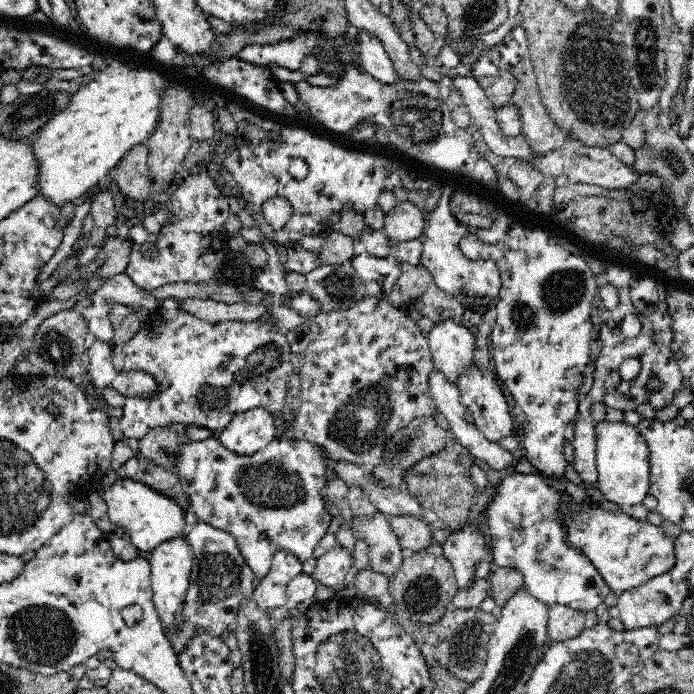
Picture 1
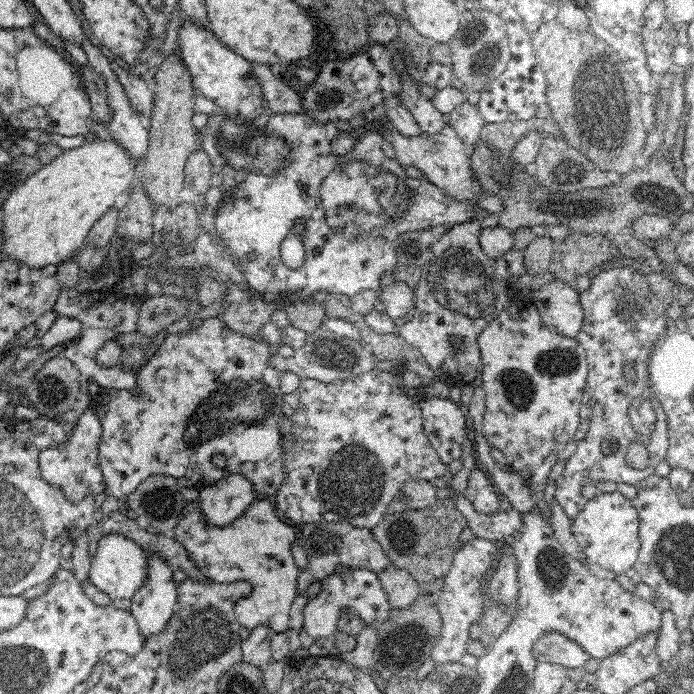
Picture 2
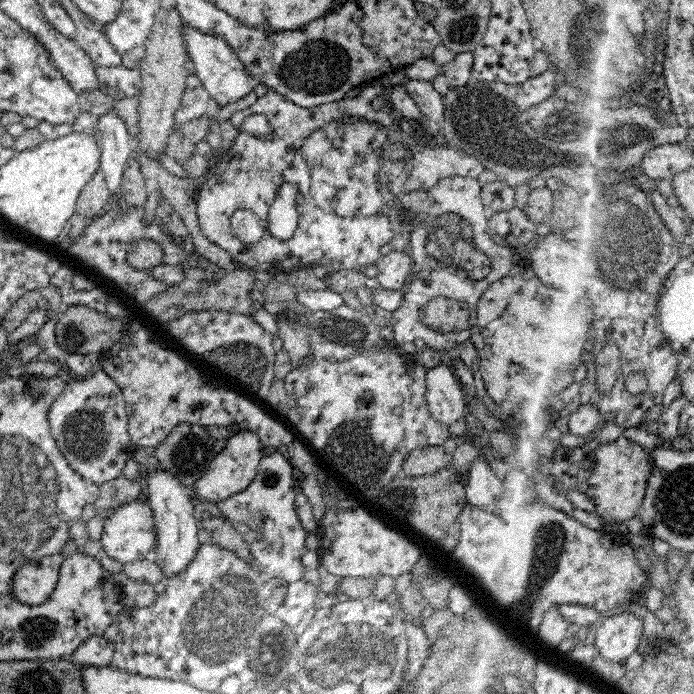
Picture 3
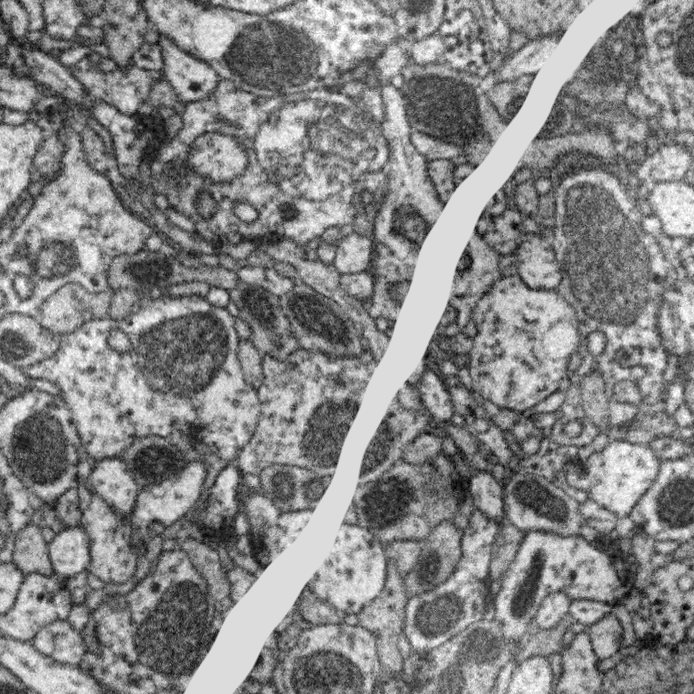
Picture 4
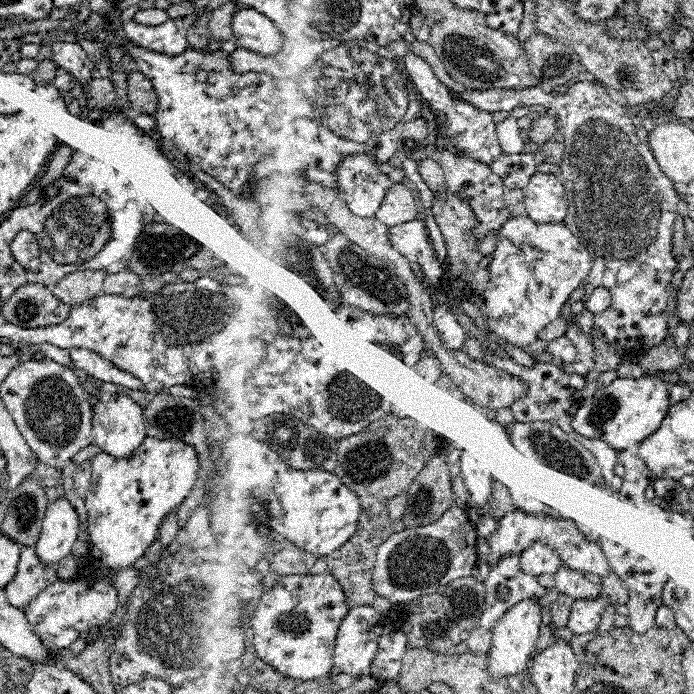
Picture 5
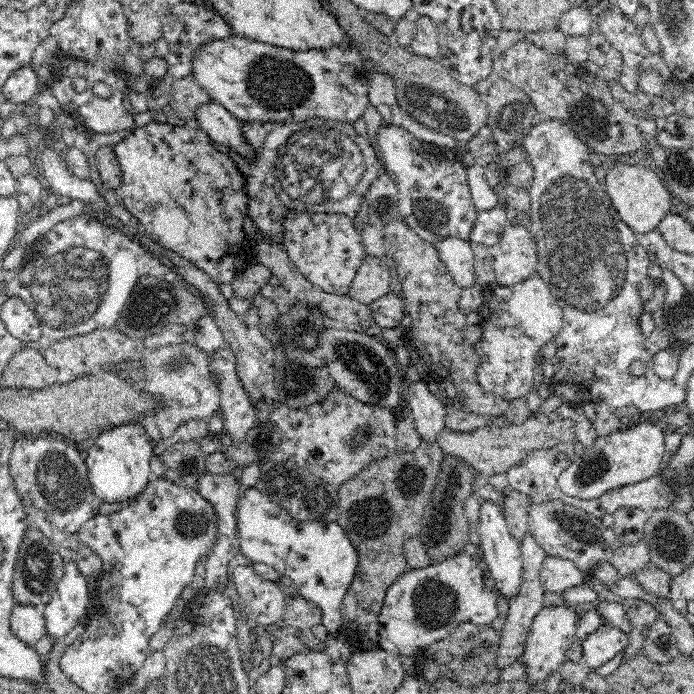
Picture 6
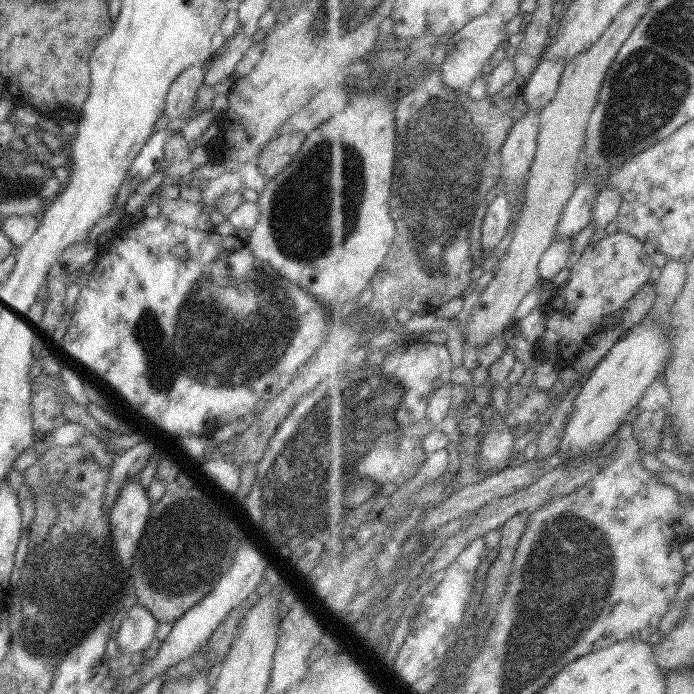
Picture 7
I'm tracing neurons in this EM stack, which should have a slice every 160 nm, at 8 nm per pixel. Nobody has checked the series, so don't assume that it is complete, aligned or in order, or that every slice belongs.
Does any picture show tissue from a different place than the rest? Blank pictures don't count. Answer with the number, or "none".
7

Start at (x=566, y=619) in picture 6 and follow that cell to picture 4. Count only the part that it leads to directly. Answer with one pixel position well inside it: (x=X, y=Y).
(x=531, y=684)

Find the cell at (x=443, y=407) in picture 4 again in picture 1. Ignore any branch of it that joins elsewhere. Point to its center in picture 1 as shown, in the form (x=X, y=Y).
(x=452, y=348)

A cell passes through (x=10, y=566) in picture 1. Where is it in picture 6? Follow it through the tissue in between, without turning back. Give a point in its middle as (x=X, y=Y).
(x=26, y=622)

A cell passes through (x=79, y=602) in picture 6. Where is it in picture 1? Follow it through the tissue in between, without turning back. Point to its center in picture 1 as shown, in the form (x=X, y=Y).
(x=138, y=514)

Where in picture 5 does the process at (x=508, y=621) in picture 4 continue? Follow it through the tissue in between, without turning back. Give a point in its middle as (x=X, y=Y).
(x=518, y=530)

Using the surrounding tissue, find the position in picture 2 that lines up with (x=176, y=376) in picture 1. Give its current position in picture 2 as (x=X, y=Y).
(x=166, y=426)

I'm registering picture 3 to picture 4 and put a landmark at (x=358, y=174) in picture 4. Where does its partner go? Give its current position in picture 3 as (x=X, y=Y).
(x=399, y=193)

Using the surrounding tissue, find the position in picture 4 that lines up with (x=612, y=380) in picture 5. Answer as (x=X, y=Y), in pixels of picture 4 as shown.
(x=609, y=444)

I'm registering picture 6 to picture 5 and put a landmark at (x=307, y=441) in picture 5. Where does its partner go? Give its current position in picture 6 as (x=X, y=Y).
(x=313, y=492)

